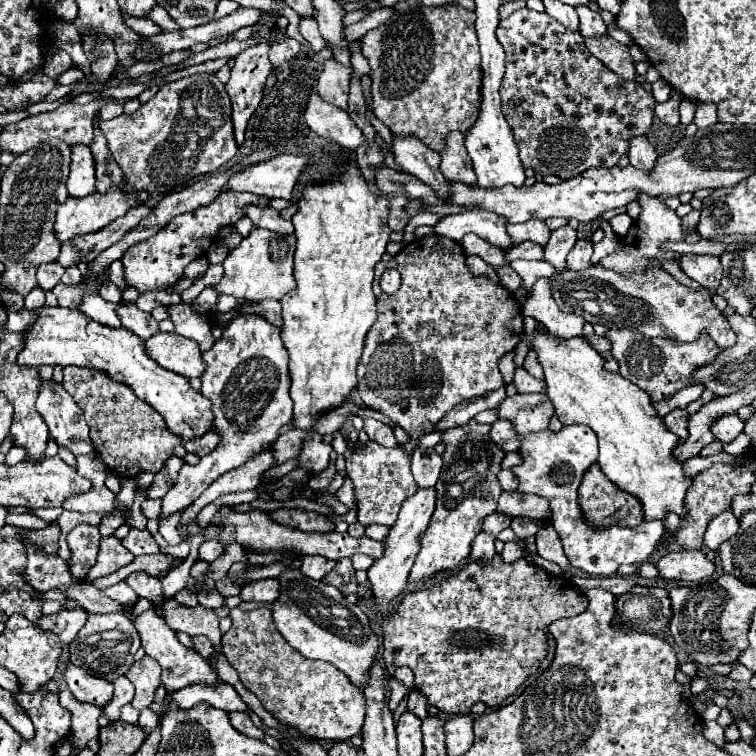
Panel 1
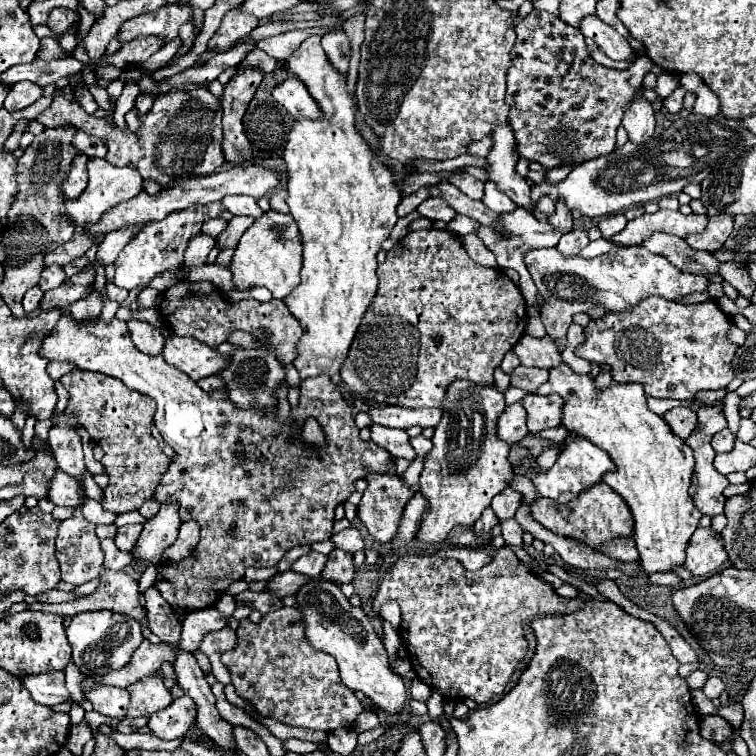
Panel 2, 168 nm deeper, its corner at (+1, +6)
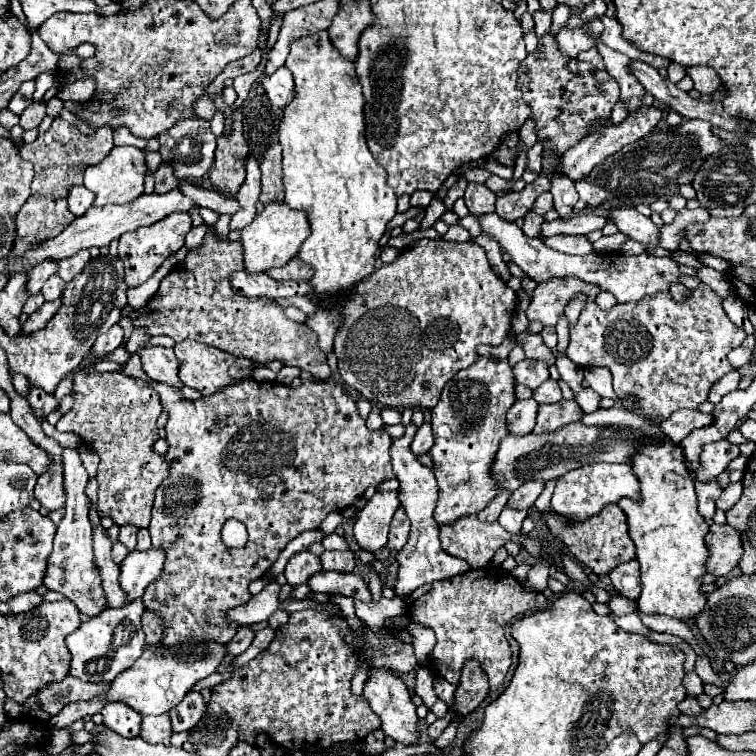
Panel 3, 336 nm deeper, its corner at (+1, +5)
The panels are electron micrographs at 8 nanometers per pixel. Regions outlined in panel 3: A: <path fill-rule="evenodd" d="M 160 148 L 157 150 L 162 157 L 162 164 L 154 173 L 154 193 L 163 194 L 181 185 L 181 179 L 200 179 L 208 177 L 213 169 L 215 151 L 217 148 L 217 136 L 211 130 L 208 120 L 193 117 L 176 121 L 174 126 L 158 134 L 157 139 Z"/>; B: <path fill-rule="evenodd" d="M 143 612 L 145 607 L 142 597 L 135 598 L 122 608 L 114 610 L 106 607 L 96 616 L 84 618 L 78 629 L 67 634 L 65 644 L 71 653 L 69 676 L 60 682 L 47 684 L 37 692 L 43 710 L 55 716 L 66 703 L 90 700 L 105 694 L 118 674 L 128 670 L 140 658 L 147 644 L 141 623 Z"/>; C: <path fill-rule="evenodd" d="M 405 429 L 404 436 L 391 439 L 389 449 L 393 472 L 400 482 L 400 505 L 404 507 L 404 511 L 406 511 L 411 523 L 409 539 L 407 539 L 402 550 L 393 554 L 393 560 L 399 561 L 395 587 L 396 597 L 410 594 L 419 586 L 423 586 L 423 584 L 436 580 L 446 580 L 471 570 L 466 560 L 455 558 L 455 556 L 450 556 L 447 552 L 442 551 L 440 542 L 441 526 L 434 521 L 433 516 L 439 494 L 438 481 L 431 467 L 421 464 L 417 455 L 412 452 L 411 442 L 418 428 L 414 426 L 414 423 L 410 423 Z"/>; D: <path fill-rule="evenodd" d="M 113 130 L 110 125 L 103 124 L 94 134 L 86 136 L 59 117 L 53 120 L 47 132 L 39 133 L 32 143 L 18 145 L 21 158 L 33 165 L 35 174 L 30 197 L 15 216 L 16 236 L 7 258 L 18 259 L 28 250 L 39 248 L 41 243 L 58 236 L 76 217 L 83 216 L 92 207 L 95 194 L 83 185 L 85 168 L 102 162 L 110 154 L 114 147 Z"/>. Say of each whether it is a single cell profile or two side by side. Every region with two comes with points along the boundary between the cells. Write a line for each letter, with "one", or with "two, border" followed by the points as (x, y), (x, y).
A: two, border (162, 163), (165, 162), (180, 179)
B: two, border (69, 675), (74, 675), (85, 681), (111, 681)
C: one
D: two, border (82, 185), (72, 185), (65, 195), (67, 208), (75, 217)

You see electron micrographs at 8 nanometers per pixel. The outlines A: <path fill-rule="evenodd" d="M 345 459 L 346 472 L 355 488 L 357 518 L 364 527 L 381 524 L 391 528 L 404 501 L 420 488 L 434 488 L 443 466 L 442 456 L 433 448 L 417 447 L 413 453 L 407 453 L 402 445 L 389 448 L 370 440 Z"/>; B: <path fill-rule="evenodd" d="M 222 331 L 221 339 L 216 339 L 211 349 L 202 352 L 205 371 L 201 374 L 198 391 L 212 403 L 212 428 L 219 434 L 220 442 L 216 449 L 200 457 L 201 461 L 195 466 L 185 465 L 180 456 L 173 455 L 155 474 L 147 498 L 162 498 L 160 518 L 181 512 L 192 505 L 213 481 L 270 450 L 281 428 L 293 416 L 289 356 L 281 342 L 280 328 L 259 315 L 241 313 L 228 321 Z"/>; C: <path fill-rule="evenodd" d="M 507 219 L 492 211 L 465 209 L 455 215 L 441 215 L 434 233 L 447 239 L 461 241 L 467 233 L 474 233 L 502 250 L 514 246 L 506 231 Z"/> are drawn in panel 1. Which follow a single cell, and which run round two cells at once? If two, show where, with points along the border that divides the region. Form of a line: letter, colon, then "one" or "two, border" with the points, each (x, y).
A: two, border (412, 453), (410, 471), (419, 488)
B: two, border (184, 464), (177, 473), (176, 481), (162, 498)
C: one

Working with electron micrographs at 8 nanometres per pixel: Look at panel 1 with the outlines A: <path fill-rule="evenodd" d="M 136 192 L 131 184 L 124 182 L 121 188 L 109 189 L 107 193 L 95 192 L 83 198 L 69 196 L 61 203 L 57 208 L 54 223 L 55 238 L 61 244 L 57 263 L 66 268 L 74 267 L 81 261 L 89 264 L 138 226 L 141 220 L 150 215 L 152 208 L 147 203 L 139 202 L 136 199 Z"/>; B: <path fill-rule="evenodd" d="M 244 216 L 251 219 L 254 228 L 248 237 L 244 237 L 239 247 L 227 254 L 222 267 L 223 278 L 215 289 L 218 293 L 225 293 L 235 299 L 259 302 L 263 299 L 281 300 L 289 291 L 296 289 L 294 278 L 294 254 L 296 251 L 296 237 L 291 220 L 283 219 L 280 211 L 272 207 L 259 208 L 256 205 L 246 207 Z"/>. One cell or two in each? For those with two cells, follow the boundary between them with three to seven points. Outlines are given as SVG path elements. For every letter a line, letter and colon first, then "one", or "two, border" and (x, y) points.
A: two, border (140, 203), (132, 206), (124, 214), (118, 216), (100, 230), (74, 236), (61, 244)
B: two, border (254, 228), (262, 227), (275, 232), (293, 234)

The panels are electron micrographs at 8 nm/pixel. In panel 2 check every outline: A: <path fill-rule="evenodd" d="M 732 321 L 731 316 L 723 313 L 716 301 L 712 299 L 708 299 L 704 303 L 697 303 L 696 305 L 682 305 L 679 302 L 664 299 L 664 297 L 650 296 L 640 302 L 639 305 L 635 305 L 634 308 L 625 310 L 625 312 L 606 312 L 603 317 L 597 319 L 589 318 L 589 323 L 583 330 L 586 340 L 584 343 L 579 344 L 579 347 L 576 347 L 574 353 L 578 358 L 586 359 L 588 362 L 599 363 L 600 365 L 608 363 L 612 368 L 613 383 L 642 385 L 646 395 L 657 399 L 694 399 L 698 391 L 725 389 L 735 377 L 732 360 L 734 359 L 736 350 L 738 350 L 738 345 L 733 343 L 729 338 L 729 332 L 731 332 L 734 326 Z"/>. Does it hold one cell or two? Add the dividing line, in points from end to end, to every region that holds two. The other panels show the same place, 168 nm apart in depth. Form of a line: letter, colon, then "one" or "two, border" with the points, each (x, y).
A: one

